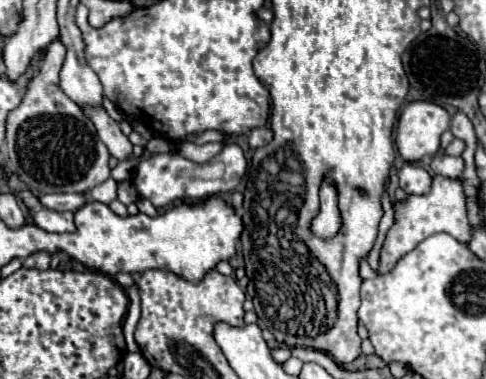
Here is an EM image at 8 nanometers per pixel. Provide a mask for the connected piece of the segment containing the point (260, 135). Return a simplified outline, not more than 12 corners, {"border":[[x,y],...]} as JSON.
{"border":[[253,128],[249,136],[251,148],[265,146],[273,138],[271,128]]}

